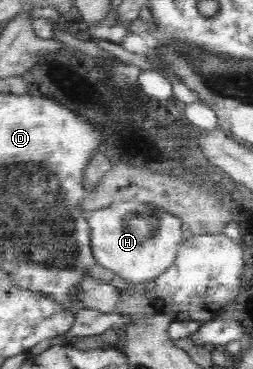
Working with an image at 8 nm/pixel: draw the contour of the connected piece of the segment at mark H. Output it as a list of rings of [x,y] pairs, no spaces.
[[[122,200],[112,202],[104,209],[93,210],[86,216],[90,223],[95,261],[128,283],[150,282],[174,265],[184,235],[181,220],[168,210],[134,200]]]

